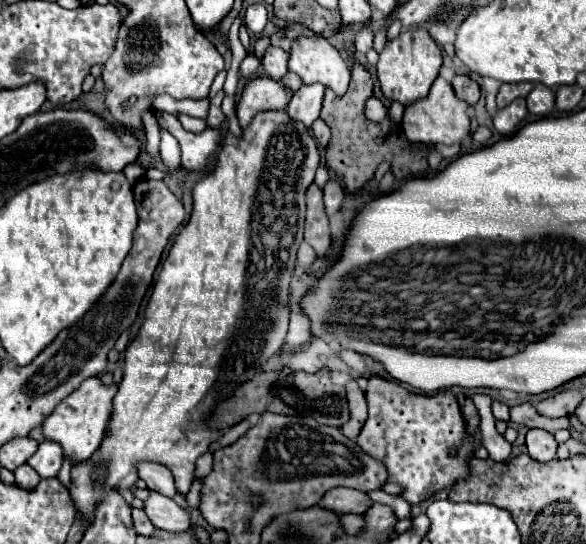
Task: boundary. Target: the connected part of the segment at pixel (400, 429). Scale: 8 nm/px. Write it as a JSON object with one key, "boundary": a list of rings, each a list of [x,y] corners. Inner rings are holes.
{"boundary":[[[375,376],[369,380],[369,388],[365,392],[365,398],[369,404],[369,418],[357,438],[357,444],[367,454],[375,456],[377,460],[383,460],[383,464],[389,470],[389,478],[397,480],[405,488],[403,496],[407,498],[409,504],[421,504],[433,492],[453,486],[455,480],[463,480],[463,476],[467,476],[467,460],[471,458],[473,440],[465,432],[465,420],[461,416],[459,404],[449,390],[437,392],[433,396],[411,394],[401,384],[387,382],[383,378]],[[453,446],[459,448],[457,456],[449,456],[449,448],[453,448]]]}

